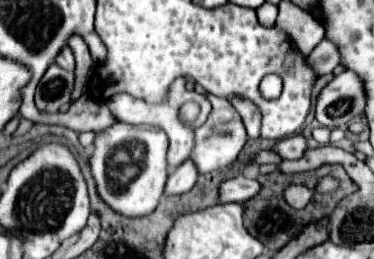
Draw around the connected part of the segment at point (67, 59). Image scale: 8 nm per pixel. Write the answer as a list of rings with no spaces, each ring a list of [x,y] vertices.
[[[65,46],[65,50],[57,56],[57,60],[55,60],[63,70],[67,70],[67,72],[73,72],[75,70],[75,58],[73,58],[73,52],[69,50],[69,46]]]

